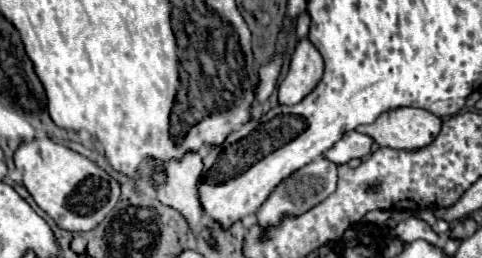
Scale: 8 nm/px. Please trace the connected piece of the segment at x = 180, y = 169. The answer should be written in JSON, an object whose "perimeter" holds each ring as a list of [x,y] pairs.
{"perimeter":[[[186,152],[182,158],[172,158],[168,164],[164,164],[158,158],[148,158],[148,168],[152,172],[160,170],[164,166],[164,182],[154,184],[156,198],[166,204],[176,208],[188,218],[190,228],[194,234],[202,234],[204,238],[210,238],[210,232],[206,228],[200,228],[200,216],[202,216],[202,206],[198,204],[198,192],[194,192],[198,184],[198,176],[202,176],[202,158],[198,152]]]}

